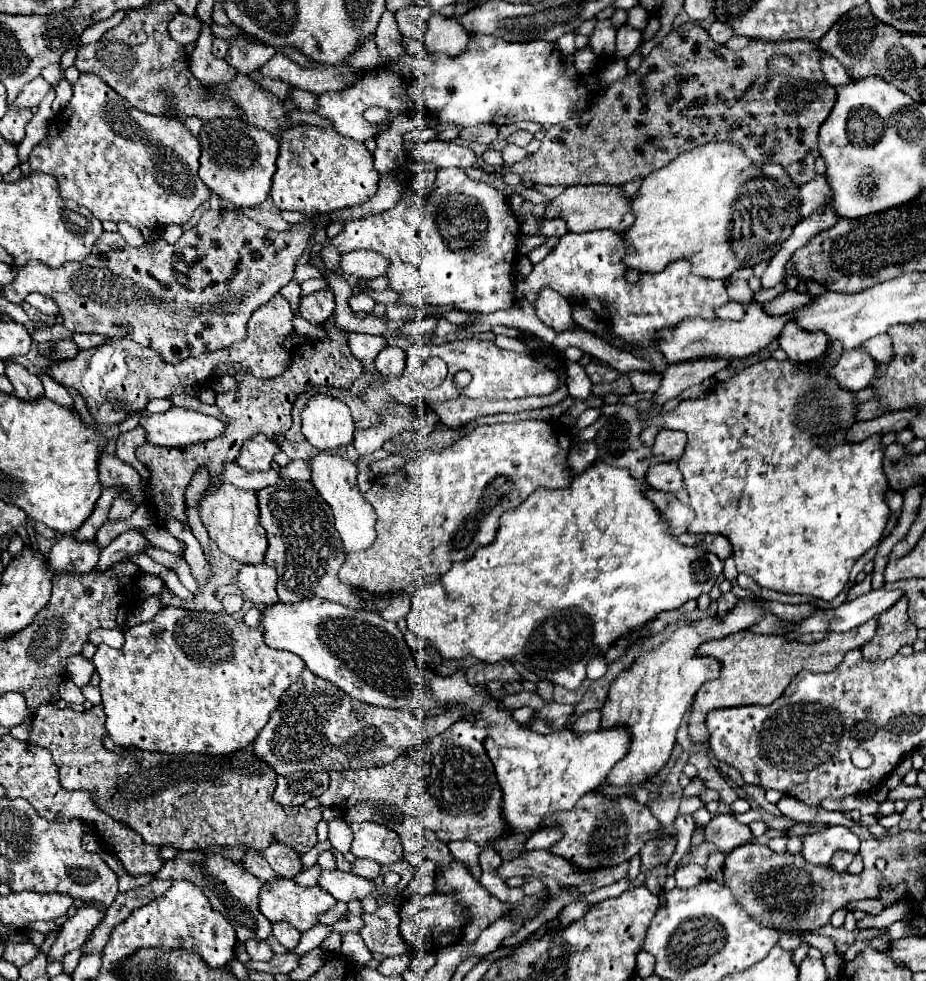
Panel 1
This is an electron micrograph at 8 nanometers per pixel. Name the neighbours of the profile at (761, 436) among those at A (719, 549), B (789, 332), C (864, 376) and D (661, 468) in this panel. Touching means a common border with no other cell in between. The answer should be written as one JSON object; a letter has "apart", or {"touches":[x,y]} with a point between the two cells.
{"A":{"touches":[725,537]},"B":{"touches":[813,360]},"C":{"touches":[838,385]},"D":{"touches":[681,474]}}

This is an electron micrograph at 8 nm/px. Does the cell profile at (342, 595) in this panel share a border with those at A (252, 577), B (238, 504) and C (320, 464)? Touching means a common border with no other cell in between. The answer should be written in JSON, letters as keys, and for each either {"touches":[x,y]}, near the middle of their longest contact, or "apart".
{"A":{"touches":[276,576]},"B":{"touches":[262,526]},"C":{"touches":[332,514]}}

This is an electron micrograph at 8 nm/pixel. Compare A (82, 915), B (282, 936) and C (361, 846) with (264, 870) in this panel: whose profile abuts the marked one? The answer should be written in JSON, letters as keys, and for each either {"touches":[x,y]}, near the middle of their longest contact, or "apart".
{"A":"apart","B":"apart","C":"apart"}

